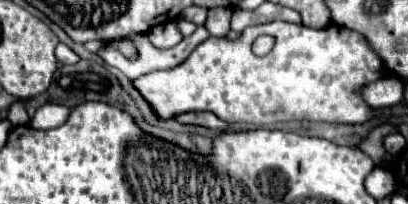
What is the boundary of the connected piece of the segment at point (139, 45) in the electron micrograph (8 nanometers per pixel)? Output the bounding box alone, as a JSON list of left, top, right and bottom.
[100,26,208,80]

